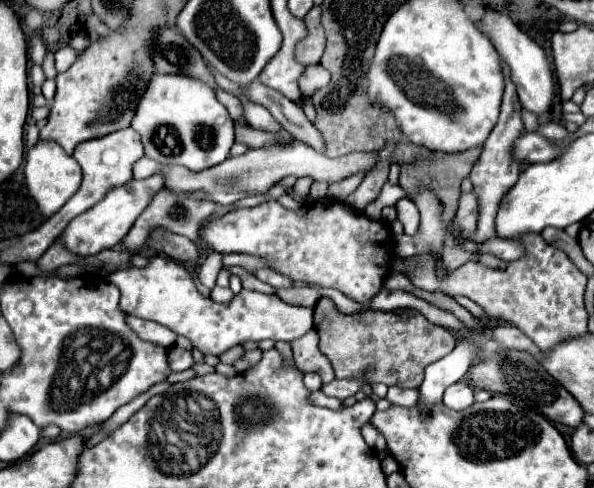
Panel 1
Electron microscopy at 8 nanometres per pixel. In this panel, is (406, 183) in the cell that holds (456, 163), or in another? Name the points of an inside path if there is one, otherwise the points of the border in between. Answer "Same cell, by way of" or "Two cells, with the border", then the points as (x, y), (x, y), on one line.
Same cell, by way of (431, 172)

